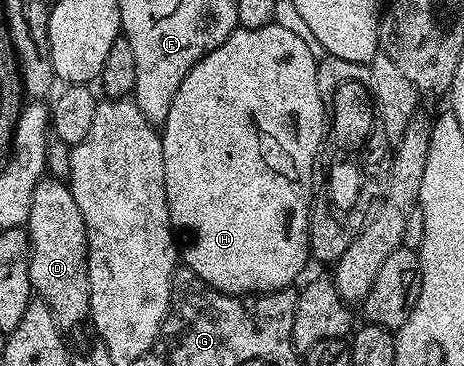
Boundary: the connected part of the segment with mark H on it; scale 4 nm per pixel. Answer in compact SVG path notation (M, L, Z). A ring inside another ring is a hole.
M277 22L259 29L240 28L230 33L223 45L204 55L191 69L191 73L183 77L183 85L179 85L175 101L171 101L171 113L167 113L167 121L160 128L167 209L174 232L179 236L180 258L184 266L190 267L204 283L211 285L216 291L222 291L224 295L260 295L292 288L293 282L300 277L305 262L310 262L309 216L315 199L311 194L311 187L309 191L309 182L313 179L313 166L317 163L321 142L327 139L327 112L317 84L318 62L302 38L281 28Z

